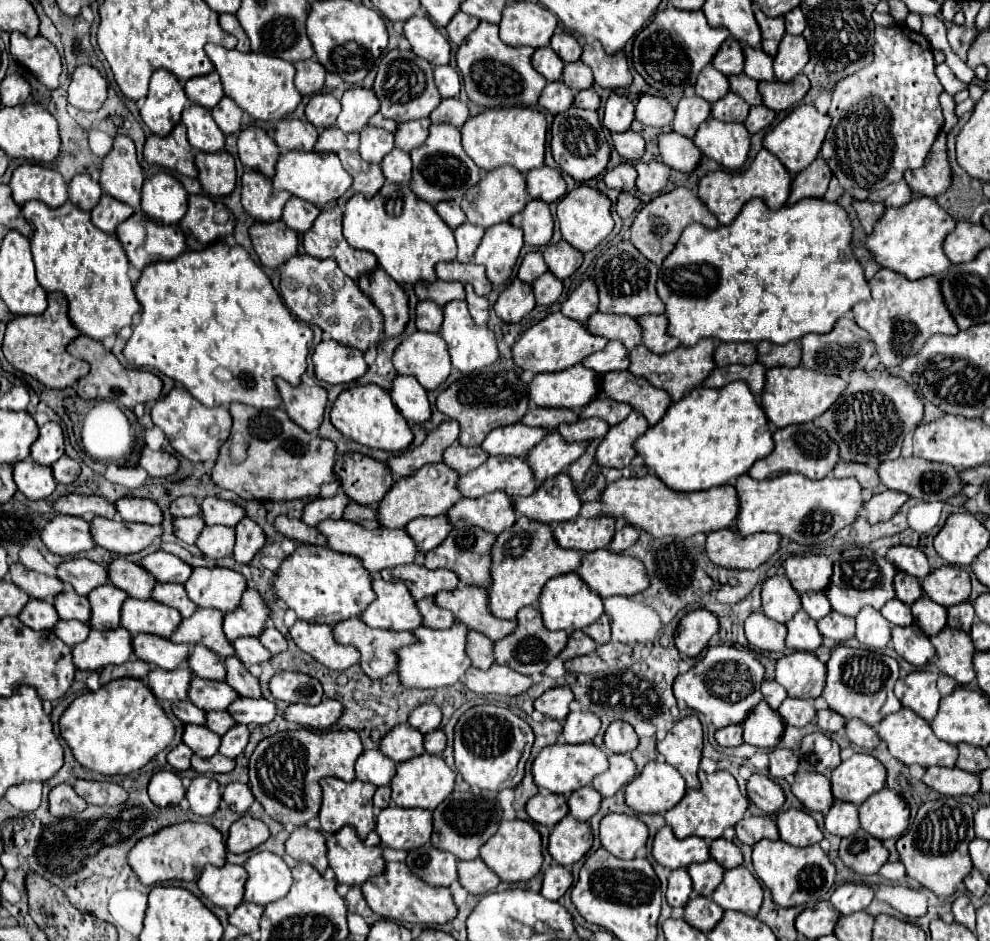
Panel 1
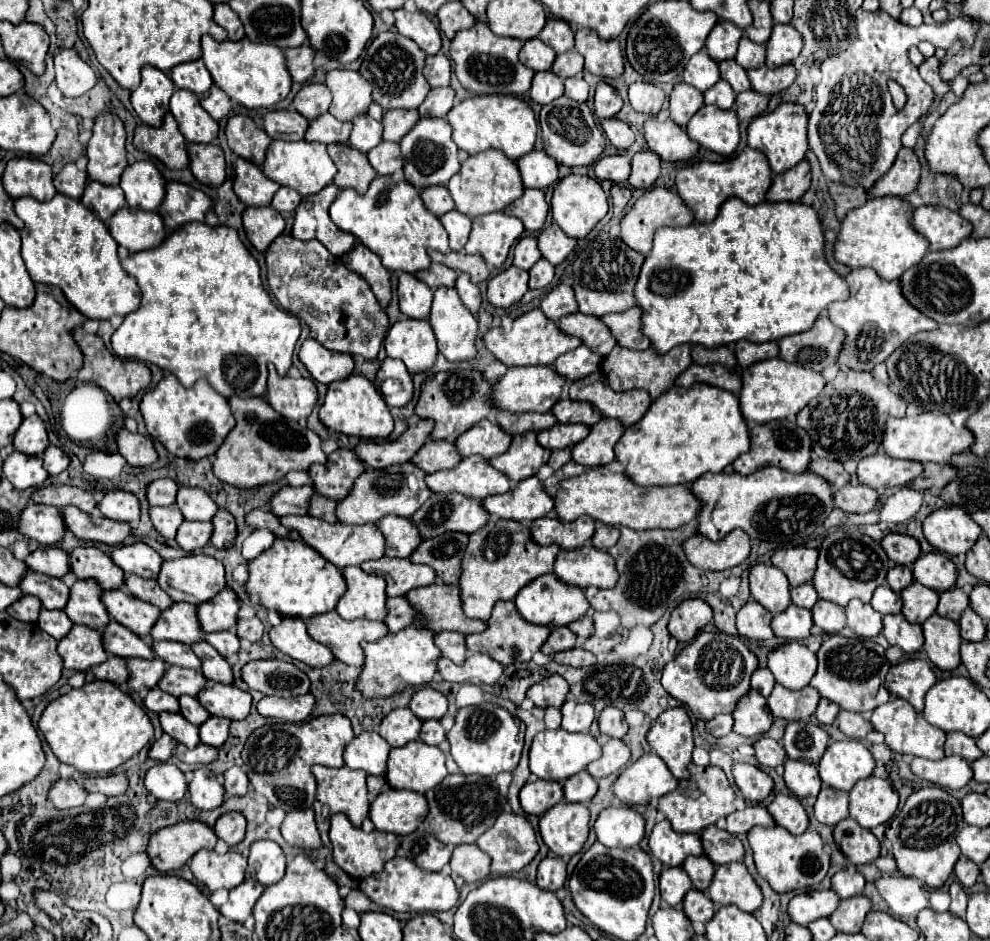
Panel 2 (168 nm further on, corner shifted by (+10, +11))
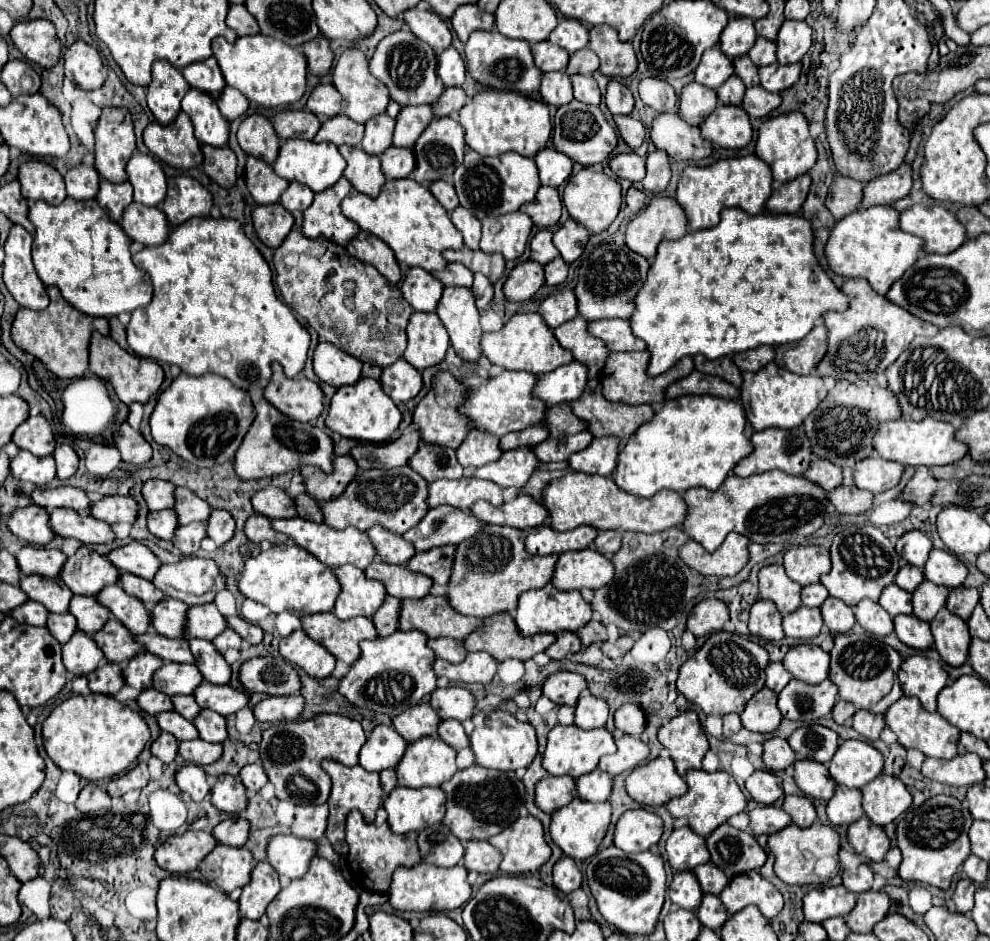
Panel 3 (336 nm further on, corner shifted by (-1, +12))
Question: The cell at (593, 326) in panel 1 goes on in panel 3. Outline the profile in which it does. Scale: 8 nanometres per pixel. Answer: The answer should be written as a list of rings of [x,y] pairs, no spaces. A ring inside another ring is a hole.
[[[576,317],[576,319],[556,327],[554,337],[564,349],[568,349],[572,353],[574,361],[584,363],[588,367],[588,379],[594,379],[602,371],[606,355],[610,351],[600,339],[594,339],[586,331],[586,327],[588,327],[588,321],[582,317]]]

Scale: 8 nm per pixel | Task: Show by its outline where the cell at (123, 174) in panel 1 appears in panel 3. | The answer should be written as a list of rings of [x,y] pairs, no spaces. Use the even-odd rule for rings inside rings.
[[[104,107],[94,135],[98,173],[112,183],[126,181],[126,163],[136,149],[130,111],[122,107]]]

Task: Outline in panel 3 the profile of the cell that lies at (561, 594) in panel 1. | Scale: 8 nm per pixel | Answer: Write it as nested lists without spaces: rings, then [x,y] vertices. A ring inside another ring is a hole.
[[[546,585],[536,591],[524,591],[518,599],[518,609],[514,615],[516,631],[524,637],[536,633],[560,633],[560,631],[578,631],[592,617],[592,607],[582,599],[580,591],[558,591],[554,585]]]

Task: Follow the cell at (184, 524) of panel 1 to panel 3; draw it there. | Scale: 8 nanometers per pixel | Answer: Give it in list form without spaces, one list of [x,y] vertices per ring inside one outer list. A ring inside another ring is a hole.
[[[164,509],[164,511],[154,511],[148,513],[148,531],[164,541],[170,541],[176,529],[176,513],[172,513],[172,509]]]

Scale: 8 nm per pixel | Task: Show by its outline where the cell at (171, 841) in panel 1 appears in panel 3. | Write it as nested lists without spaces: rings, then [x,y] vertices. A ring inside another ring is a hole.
[[[186,831],[182,835],[166,839],[156,849],[156,863],[170,873],[190,873],[200,861],[218,845],[218,841],[206,831]]]

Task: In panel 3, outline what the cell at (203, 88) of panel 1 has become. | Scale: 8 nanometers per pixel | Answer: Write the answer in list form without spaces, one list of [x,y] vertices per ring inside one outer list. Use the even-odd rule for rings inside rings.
[[[208,57],[204,61],[196,61],[188,67],[182,69],[184,79],[188,79],[188,83],[212,97],[218,97],[220,91],[226,87],[226,81],[222,77],[222,71],[216,63],[214,57]]]

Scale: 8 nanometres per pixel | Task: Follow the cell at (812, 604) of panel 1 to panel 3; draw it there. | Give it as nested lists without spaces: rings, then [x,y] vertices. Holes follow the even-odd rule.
[[[812,583],[802,589],[802,603],[806,607],[820,607],[826,597],[828,597],[828,591],[820,583]]]

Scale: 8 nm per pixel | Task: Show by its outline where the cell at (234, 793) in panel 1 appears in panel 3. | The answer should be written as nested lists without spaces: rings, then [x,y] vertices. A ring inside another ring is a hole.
[[[262,763],[244,765],[244,769],[240,771],[240,779],[242,779],[242,783],[244,783],[246,791],[248,791],[248,797],[252,797],[254,793],[258,793],[266,785],[266,781],[268,781]]]

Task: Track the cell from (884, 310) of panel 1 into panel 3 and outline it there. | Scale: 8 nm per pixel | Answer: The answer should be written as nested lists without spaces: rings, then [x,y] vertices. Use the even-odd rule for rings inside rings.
[[[846,279],[840,289],[850,297],[850,307],[842,313],[830,311],[822,315],[828,329],[828,351],[816,367],[822,377],[834,377],[836,381],[846,379],[850,383],[872,381],[878,373],[892,365],[896,357],[900,357],[900,353],[910,345],[914,337],[932,337],[938,333],[932,323],[916,319],[902,307],[890,303],[884,295],[872,291],[864,279]]]

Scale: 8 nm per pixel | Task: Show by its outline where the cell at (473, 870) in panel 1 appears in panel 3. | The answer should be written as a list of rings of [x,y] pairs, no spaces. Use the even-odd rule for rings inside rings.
[[[468,841],[464,853],[464,867],[476,873],[494,873],[498,871],[502,853],[492,847],[488,841]]]

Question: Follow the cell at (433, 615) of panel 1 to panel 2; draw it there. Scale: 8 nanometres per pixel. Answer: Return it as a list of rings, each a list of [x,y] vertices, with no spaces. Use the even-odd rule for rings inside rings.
[[[401,596],[387,598],[387,602],[389,602],[387,604],[389,614],[385,618],[385,624],[389,626],[389,632],[399,632],[419,618],[419,612],[413,608],[413,604],[405,596],[403,598]]]

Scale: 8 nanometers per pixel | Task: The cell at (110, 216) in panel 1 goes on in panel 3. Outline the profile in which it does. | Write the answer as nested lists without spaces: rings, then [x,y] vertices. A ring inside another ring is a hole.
[[[102,179],[100,193],[96,199],[100,207],[104,207],[104,211],[110,215],[112,221],[120,221],[124,209],[132,203],[132,185],[128,181],[116,185],[116,183]]]

